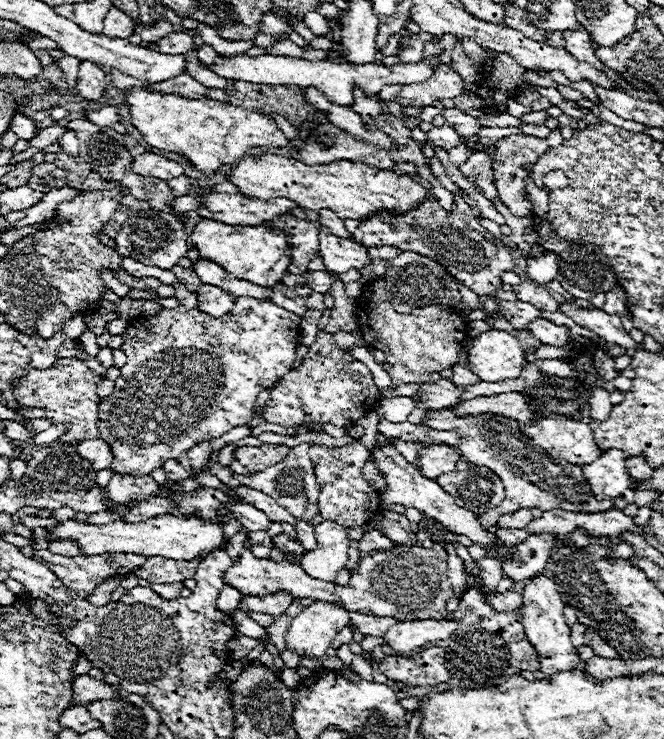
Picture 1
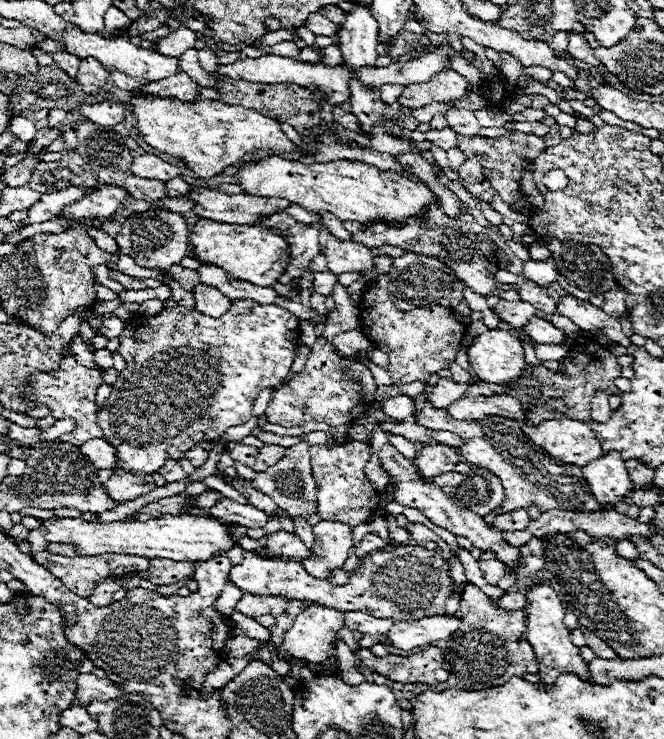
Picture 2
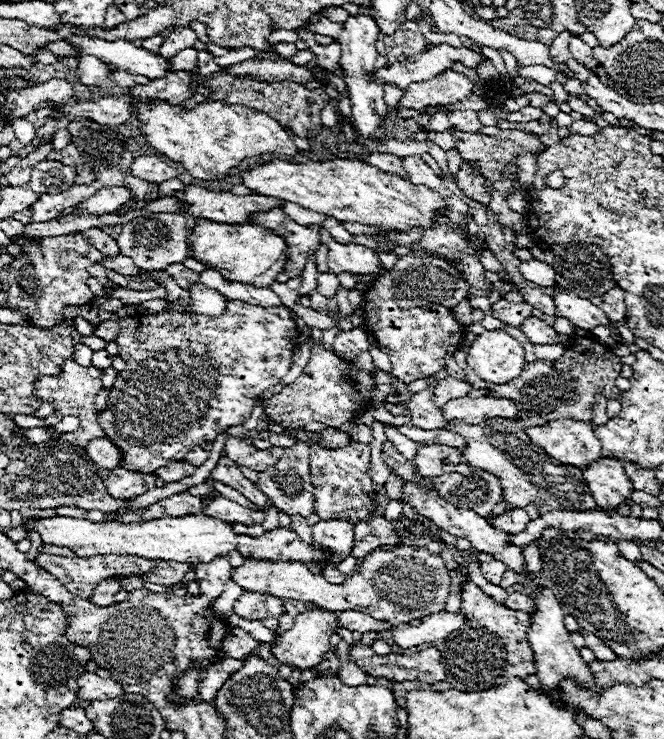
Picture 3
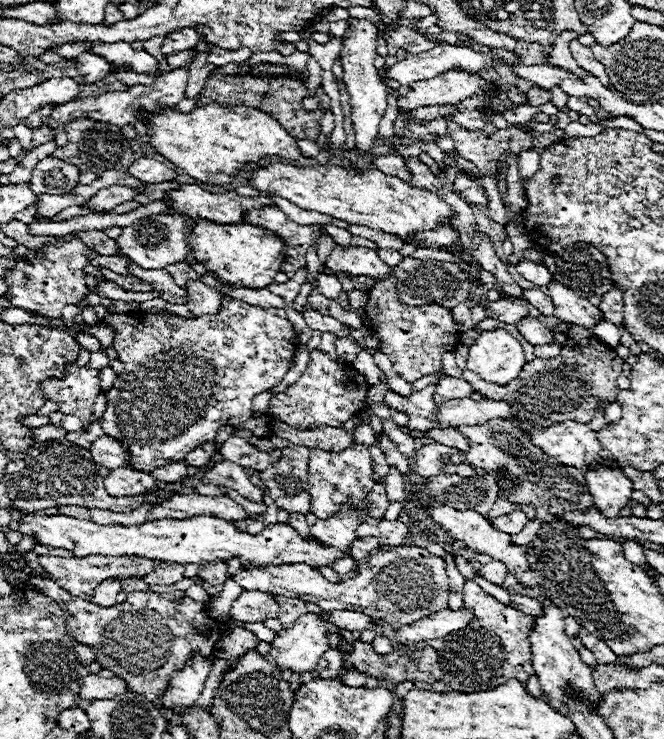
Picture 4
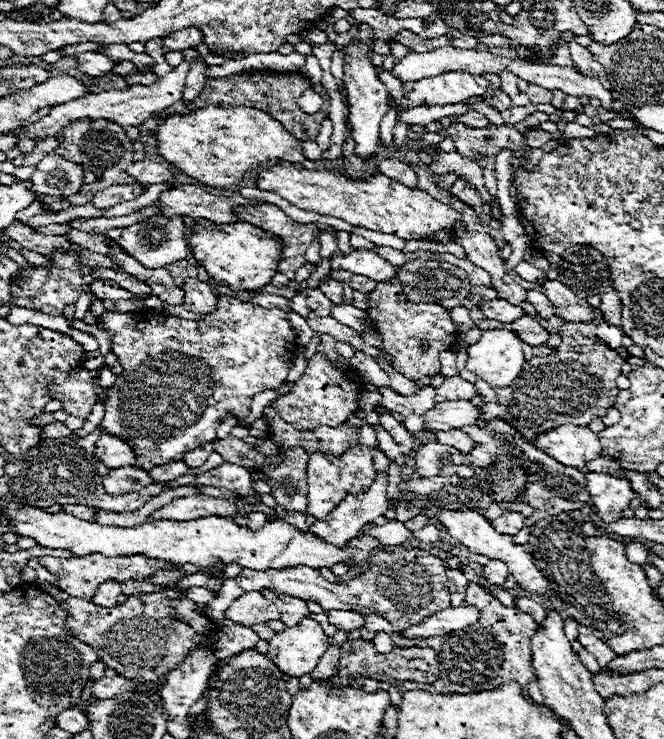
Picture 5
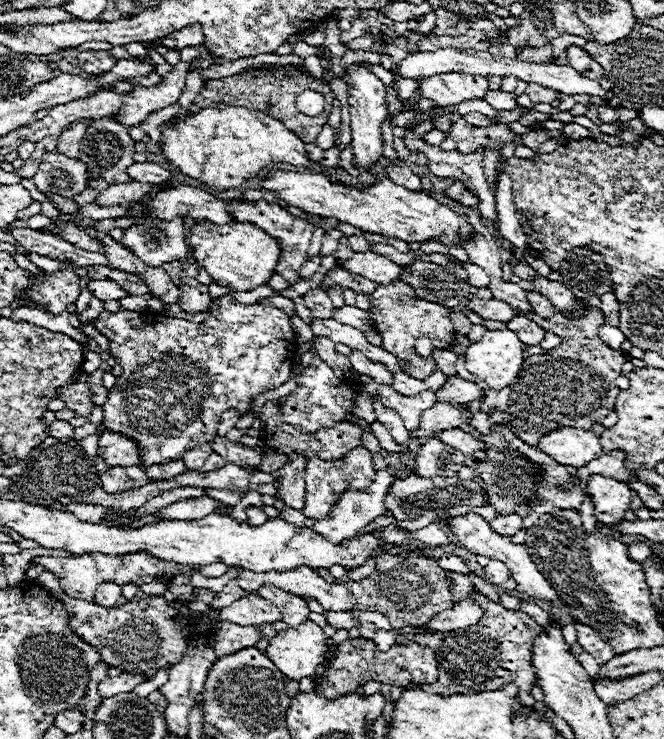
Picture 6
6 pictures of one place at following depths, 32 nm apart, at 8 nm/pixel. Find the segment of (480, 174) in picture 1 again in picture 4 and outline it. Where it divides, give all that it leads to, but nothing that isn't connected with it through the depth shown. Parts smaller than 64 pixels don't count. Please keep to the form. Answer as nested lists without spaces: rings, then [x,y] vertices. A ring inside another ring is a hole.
[[[464,174],[456,176],[456,180],[454,180],[454,192],[458,192],[460,198],[464,198],[468,204],[476,204],[476,206],[486,206],[488,204],[488,198],[484,196],[482,188],[474,180],[464,176]]]

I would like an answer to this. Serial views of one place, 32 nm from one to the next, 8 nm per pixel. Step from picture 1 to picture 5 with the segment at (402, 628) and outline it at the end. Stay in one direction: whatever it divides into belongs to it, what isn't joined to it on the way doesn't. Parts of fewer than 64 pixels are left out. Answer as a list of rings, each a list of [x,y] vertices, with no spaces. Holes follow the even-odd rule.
[[[466,602],[456,606],[456,608],[446,608],[430,618],[426,618],[424,622],[406,628],[404,632],[400,632],[402,636],[408,638],[430,638],[430,636],[442,636],[454,630],[462,630],[466,626],[470,626],[472,622],[478,622],[478,610],[476,606],[468,606]]]

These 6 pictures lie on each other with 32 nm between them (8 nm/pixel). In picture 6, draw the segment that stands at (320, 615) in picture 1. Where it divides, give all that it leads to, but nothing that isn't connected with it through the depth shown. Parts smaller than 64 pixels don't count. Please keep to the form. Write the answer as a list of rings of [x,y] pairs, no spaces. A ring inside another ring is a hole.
[[[306,620],[296,628],[288,628],[270,638],[266,656],[276,664],[276,668],[290,680],[312,678],[326,652],[326,634],[322,628]]]

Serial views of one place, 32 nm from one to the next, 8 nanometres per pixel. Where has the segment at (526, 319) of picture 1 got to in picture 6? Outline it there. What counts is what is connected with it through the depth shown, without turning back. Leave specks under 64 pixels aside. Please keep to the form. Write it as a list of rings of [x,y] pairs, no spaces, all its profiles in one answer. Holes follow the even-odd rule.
[[[478,298],[466,300],[464,310],[480,314],[484,320],[500,320],[500,322],[508,322],[514,316],[518,316],[518,312],[512,306],[498,300],[478,300]]]

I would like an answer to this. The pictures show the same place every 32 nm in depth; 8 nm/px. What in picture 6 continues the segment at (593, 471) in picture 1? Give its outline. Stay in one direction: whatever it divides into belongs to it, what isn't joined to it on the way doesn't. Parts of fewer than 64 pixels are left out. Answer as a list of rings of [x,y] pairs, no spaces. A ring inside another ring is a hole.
[[[592,474],[588,478],[588,492],[594,502],[594,516],[602,524],[616,524],[624,520],[624,512],[630,506],[632,490],[624,482]]]

